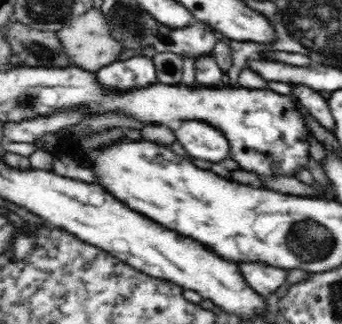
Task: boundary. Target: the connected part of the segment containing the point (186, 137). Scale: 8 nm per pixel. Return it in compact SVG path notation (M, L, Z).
M182 121L174 135L188 155L195 159L222 163L230 157L229 140L225 134L206 121Z

